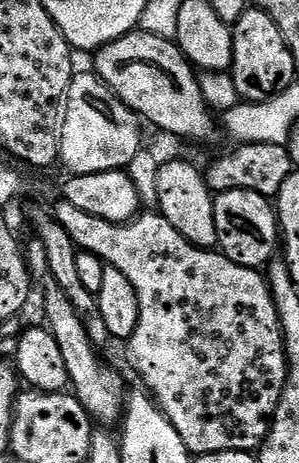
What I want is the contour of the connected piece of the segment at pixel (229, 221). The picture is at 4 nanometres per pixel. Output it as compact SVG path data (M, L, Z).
M235 189L234 191L215 194L214 227L218 227L218 239L216 243L219 252L242 267L263 270L268 262L277 256L278 242L281 240L281 235L276 210L269 198L258 195L254 191L238 191Z

